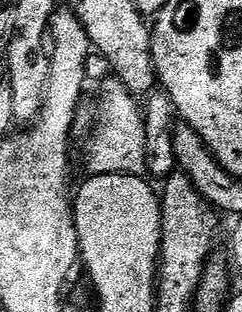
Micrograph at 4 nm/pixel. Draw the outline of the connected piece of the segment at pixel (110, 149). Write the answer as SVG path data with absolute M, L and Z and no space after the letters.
M107 77L103 81L100 91L102 101L98 121L88 143L86 163L88 171L93 175L121 175L134 174L143 176L146 170L144 157L144 125L145 119L141 106L138 107L137 98L131 95L125 85L118 79Z

